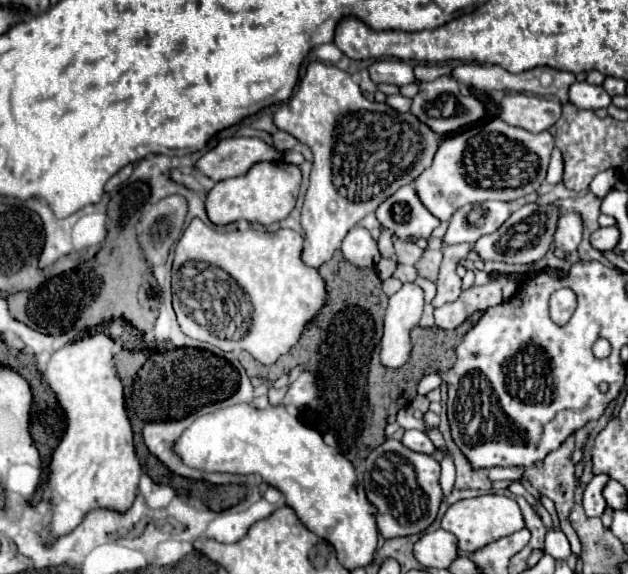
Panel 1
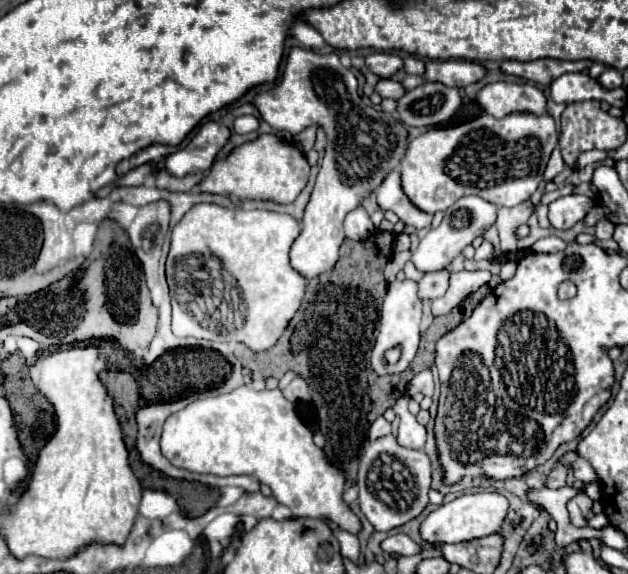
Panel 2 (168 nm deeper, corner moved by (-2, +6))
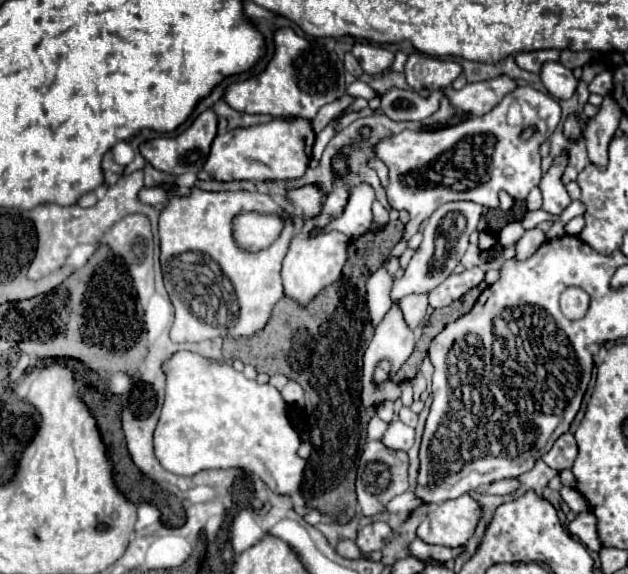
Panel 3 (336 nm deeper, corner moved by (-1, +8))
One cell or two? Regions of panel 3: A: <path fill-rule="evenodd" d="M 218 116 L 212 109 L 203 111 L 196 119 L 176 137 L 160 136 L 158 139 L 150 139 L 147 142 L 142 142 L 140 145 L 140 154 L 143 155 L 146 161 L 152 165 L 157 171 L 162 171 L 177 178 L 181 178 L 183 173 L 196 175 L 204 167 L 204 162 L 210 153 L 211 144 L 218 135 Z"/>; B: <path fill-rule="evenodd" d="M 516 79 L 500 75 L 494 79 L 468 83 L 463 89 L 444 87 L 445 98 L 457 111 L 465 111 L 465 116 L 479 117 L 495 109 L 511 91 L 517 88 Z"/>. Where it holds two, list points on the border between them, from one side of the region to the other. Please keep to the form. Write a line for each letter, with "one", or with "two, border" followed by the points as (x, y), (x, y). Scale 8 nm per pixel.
A: one
B: one

